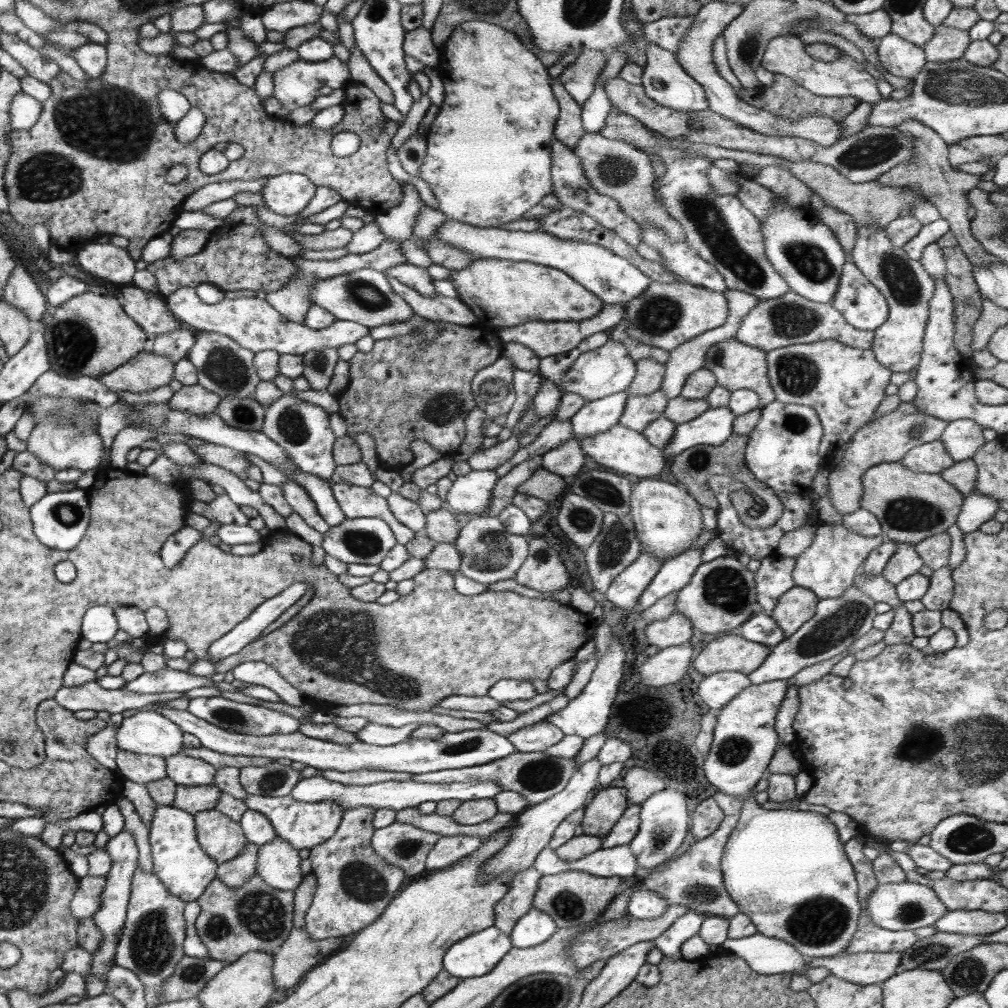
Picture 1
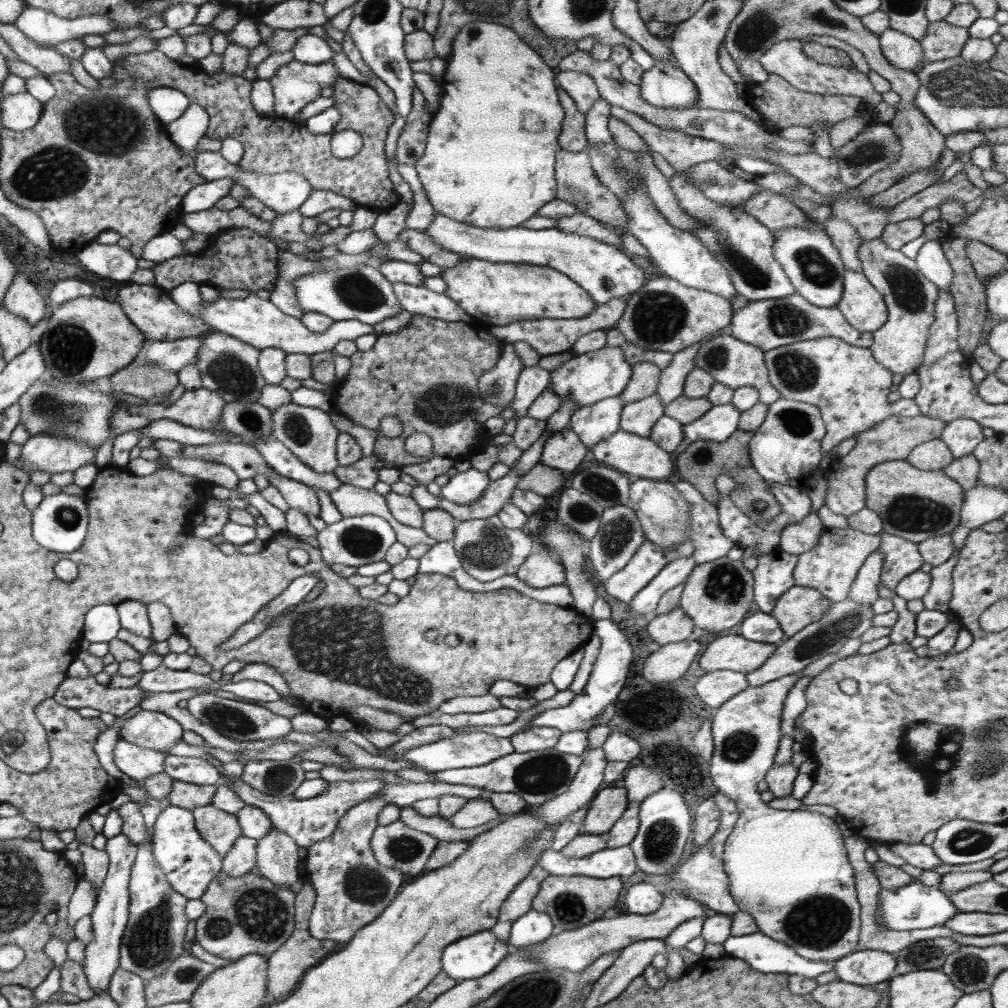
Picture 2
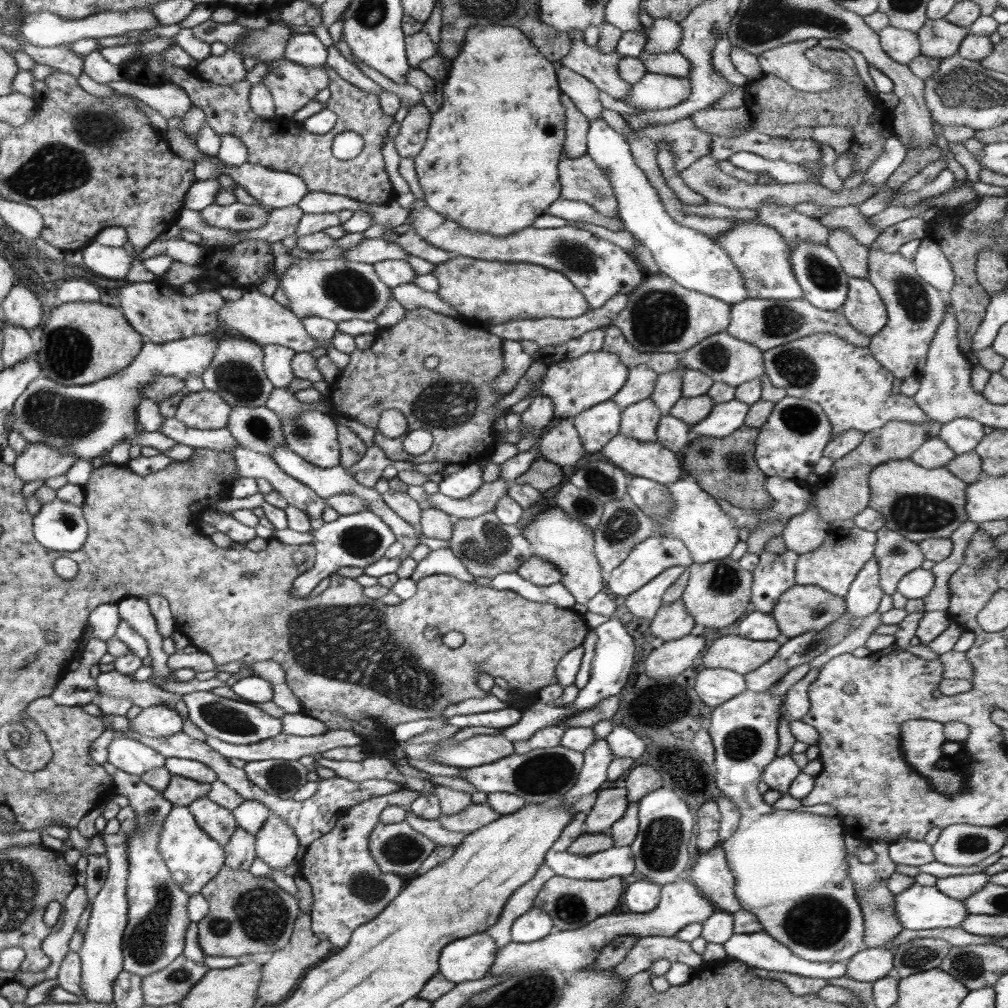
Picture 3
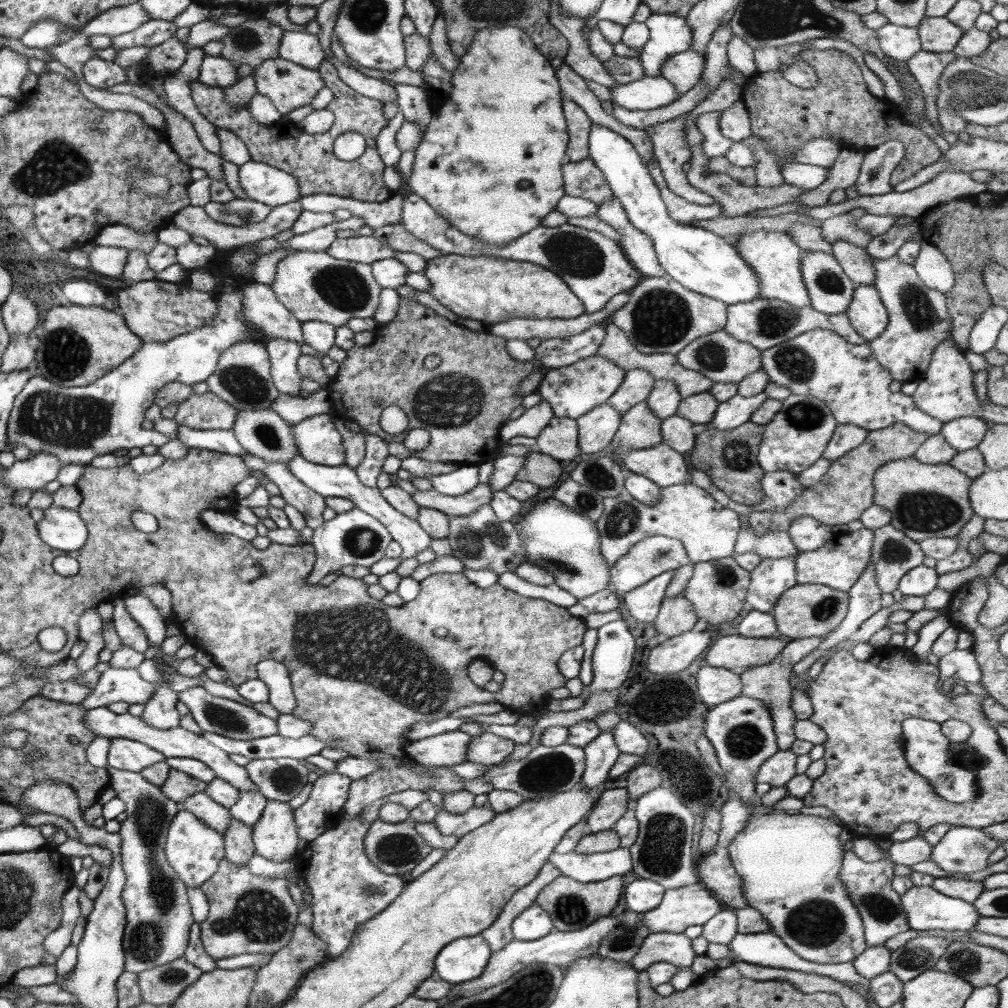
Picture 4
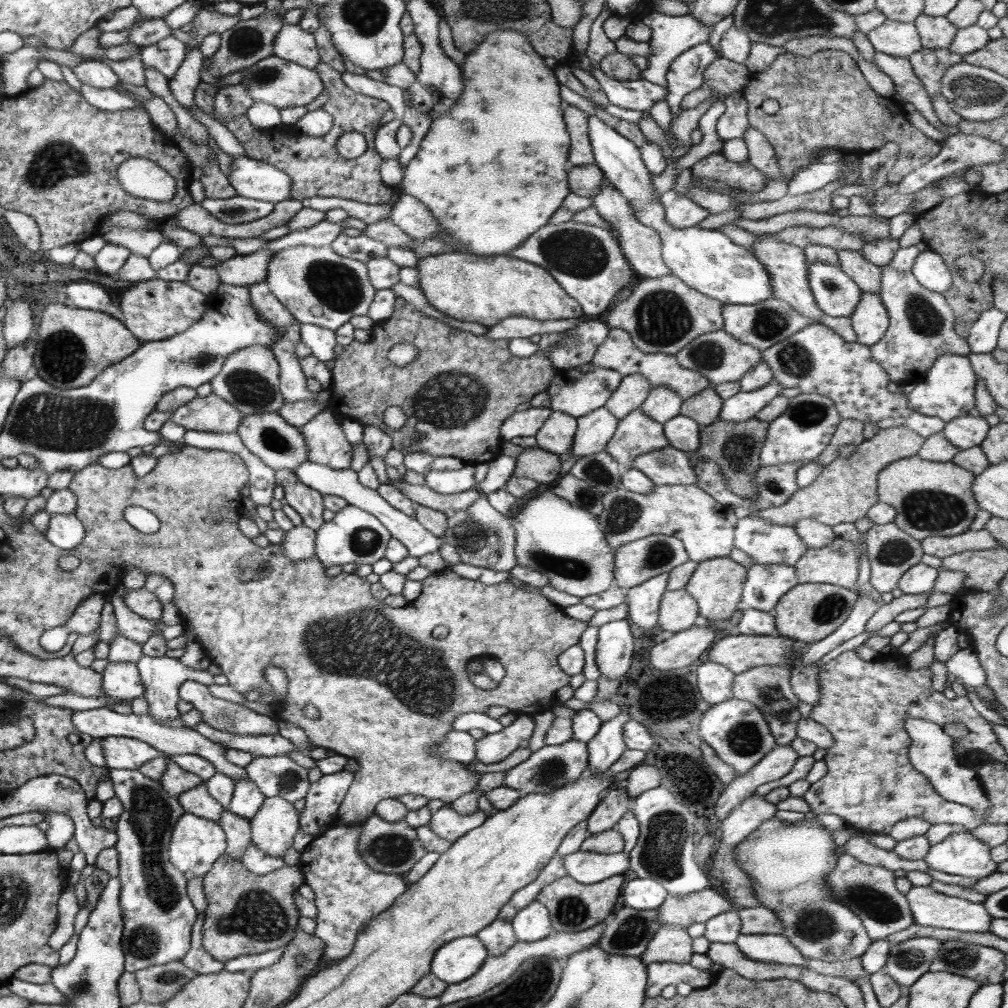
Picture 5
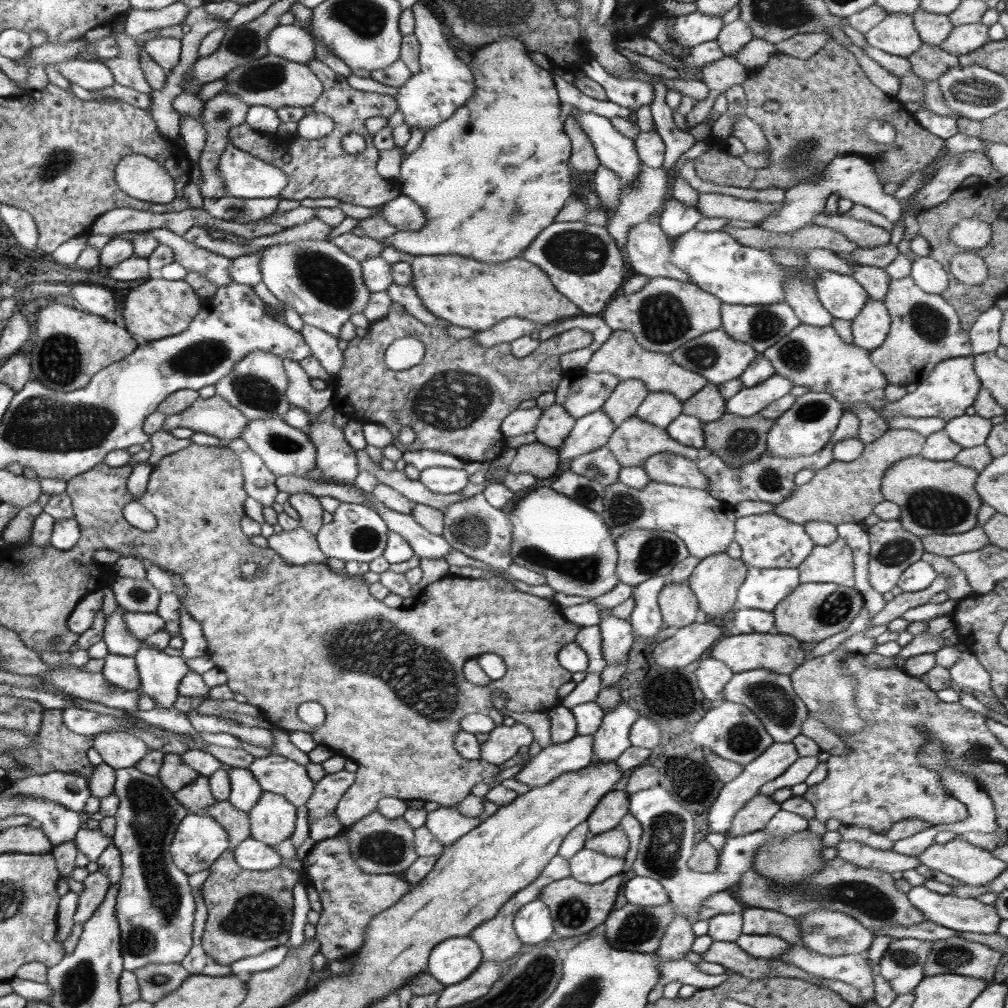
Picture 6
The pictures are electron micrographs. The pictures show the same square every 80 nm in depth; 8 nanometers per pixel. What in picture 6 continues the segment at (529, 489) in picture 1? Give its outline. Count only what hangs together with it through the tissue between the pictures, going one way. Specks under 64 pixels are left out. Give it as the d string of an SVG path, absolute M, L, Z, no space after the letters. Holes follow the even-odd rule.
M538 441L523 444L516 448L514 460L507 466L507 470L528 472L536 478L554 478L558 470L559 452Z

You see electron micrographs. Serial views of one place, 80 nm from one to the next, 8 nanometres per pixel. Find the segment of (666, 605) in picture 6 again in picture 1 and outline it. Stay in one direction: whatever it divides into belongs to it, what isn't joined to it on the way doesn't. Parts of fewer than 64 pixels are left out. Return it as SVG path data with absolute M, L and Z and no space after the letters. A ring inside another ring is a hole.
M675 611L664 620L648 623L645 628L646 642L655 644L658 648L684 644L690 640L693 626L690 619Z

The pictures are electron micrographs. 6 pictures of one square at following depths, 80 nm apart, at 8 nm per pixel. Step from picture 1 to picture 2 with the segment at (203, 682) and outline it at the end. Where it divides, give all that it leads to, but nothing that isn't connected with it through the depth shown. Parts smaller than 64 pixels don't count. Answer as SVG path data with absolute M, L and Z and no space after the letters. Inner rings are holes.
M161 665L154 670L144 671L136 685L150 692L178 692L199 688L206 680L203 674L168 670Z

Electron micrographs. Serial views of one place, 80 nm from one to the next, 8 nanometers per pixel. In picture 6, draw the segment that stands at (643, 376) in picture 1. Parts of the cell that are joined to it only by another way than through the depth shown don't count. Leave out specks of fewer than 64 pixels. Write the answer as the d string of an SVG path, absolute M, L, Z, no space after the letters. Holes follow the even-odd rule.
M621 380L612 394L602 406L602 412L610 418L610 421L617 427L622 421L634 416L640 404L648 396L649 388L641 380Z

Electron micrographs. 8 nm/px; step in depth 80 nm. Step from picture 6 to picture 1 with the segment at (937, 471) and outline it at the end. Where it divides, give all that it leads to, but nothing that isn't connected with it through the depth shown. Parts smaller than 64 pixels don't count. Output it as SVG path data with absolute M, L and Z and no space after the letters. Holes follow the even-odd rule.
M901 461L880 463L866 469L862 475L861 486L863 487L860 506L869 510L878 518L881 530L890 541L911 543L912 545L922 542L928 536L947 532L949 526L956 525L956 521L963 505L965 497L954 488L954 485L946 482L939 474L927 472L914 472L906 468Z

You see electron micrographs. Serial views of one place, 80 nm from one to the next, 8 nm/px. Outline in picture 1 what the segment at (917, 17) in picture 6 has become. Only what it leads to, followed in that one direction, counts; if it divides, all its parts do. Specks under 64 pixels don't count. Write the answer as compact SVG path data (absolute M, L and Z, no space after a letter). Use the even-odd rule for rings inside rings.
M939 24L935 26L932 38L925 44L925 59L940 63L963 58L971 43L969 32Z

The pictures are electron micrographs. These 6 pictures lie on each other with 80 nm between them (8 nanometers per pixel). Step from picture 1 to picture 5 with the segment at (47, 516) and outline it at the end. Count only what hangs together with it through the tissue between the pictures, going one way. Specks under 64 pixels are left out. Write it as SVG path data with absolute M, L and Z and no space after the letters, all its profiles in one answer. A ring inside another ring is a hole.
M75 513L51 514L45 538L58 549L72 551L85 537L84 525Z

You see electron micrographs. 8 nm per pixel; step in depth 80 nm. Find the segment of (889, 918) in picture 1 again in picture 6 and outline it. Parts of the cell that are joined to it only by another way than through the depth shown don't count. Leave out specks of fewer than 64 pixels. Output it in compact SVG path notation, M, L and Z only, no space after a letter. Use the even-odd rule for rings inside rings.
M916 886L907 893L907 898L918 910L923 912L925 920L959 932L996 933L1001 916L992 904L984 904L976 898L956 898L946 894L936 894L924 886Z

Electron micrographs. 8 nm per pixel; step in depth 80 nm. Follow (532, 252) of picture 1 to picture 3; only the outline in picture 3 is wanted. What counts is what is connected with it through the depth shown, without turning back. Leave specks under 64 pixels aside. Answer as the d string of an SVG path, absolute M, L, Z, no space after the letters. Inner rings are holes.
M417 198L409 211L408 225L430 244L450 254L480 260L537 264L560 272L578 288L590 310L602 308L614 296L629 296L647 276L628 251L608 240L596 237L591 231L572 225L560 228L528 227L506 236L494 236L468 230L454 220L438 214L426 201Z

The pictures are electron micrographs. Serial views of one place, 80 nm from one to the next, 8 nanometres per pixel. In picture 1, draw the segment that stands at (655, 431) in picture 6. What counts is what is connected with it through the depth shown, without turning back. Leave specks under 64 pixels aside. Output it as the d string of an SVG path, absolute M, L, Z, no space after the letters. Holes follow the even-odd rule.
M658 389L649 395L629 394L619 423L636 432L644 431L648 424L663 417L669 402L666 399L667 396L662 389Z

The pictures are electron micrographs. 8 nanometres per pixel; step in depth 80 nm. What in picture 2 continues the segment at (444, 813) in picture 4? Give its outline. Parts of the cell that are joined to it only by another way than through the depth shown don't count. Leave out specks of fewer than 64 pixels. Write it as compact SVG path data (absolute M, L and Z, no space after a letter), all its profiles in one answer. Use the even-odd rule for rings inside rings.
M468 799L468 802L457 810L452 817L446 819L450 826L460 828L480 828L491 823L502 815L486 800Z

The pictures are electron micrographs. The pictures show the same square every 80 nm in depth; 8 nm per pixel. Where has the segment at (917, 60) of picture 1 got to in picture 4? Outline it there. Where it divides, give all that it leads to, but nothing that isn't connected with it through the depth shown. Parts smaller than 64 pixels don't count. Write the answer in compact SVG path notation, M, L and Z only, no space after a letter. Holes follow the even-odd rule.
M885 24L875 30L879 47L893 60L910 60L921 49L921 40L917 28Z

